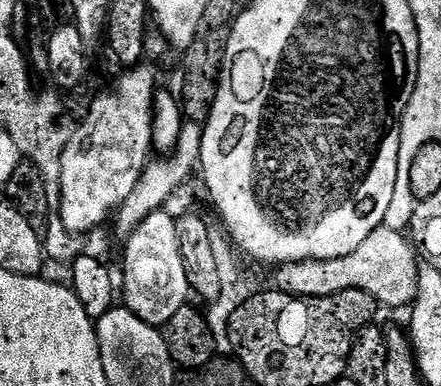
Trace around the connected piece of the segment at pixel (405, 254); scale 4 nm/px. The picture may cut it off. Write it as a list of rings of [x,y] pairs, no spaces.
[[[381,226],[373,233],[369,233],[369,237],[365,237],[365,241],[361,241],[361,245],[357,245],[357,249],[353,249],[353,253],[349,253],[345,257],[306,259],[300,263],[282,264],[276,270],[279,272],[275,275],[276,284],[274,283],[274,286],[284,295],[305,299],[336,295],[342,291],[364,291],[369,293],[369,297],[375,299],[376,304],[383,306],[384,303],[387,307],[404,307],[404,309],[407,309],[414,304],[419,292],[420,266],[417,262],[415,263],[415,258],[417,259],[417,253],[404,232],[394,231],[388,227]]]

